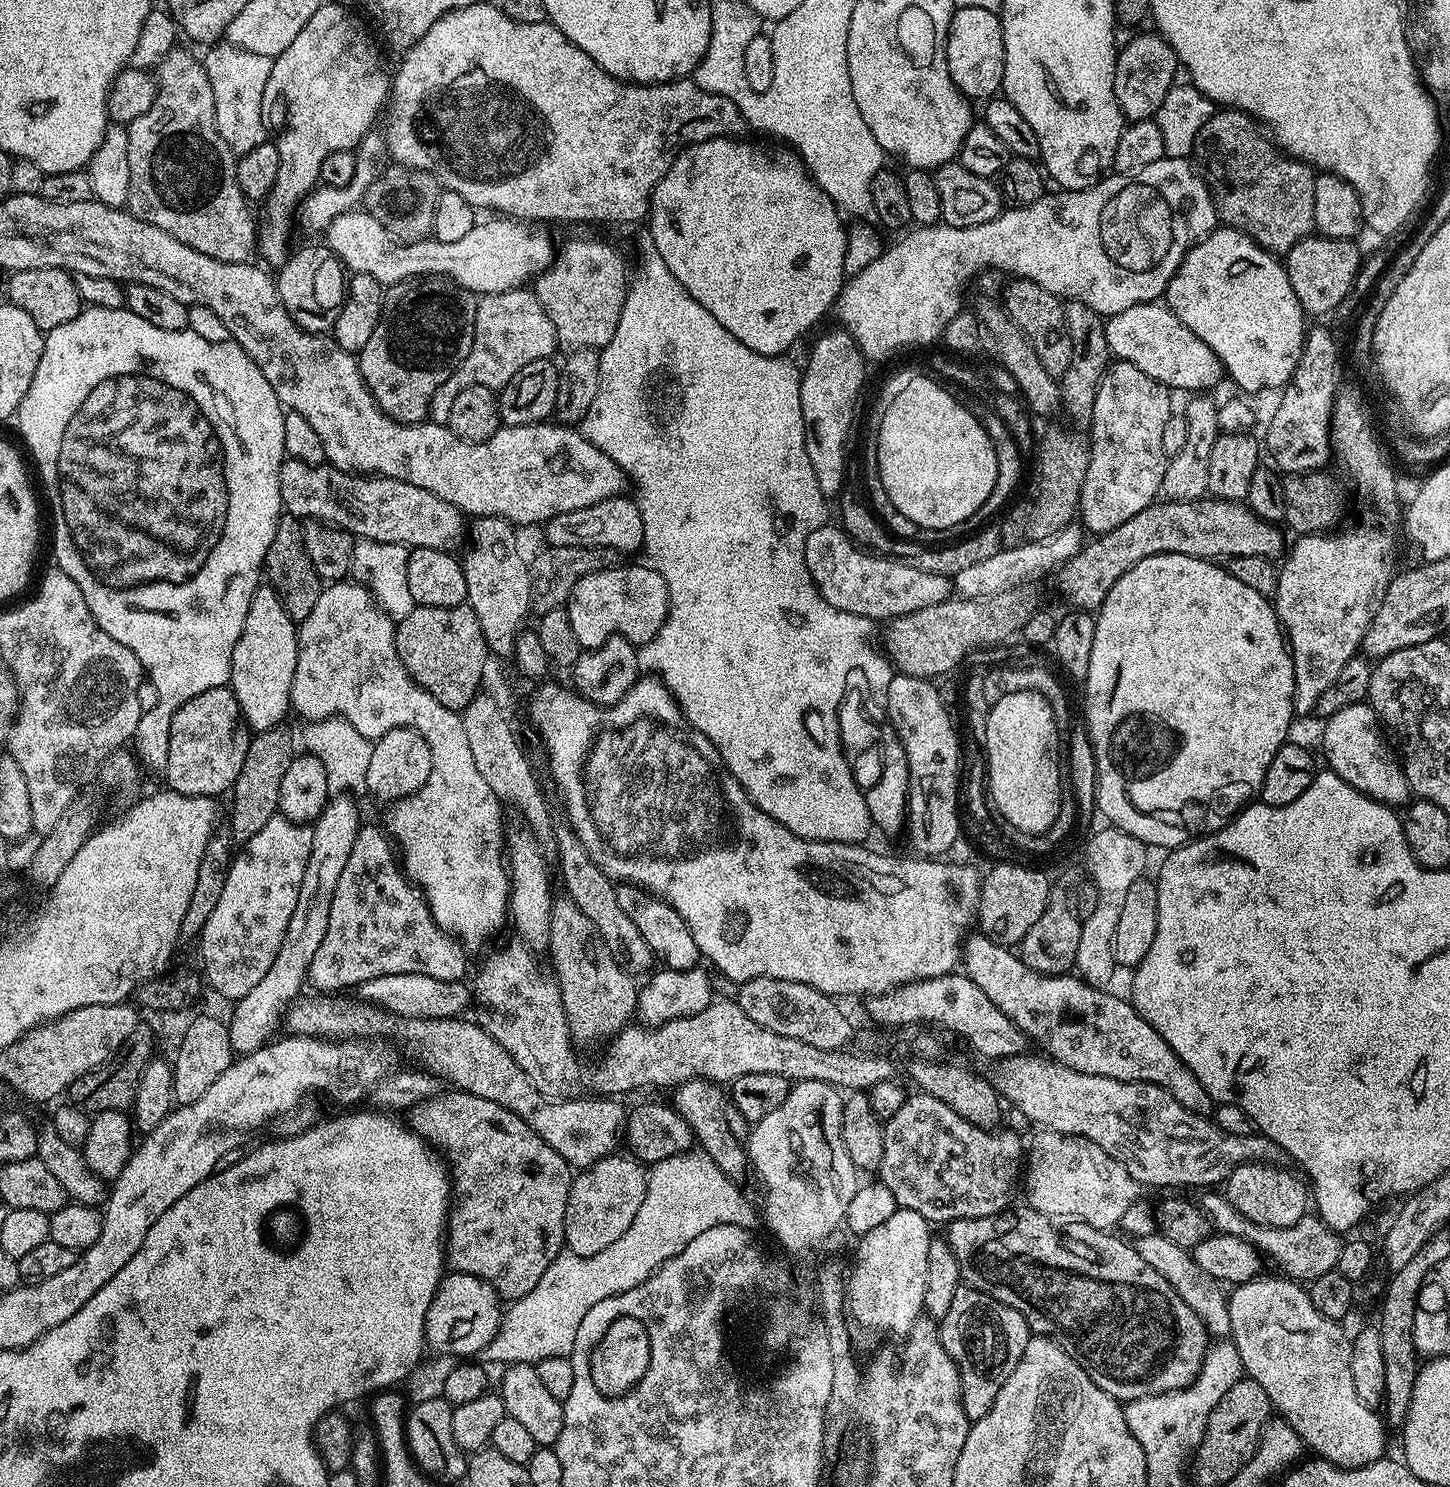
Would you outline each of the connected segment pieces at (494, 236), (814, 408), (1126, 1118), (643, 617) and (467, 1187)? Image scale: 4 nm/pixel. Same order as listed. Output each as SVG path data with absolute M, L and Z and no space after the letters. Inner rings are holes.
M353 210L338 214L338 218L330 222L330 226L326 229L326 237L328 236L326 247L335 256L339 256L341 264L349 273L370 274L385 286L402 284L406 280L417 278L443 278L480 296L525 287L533 278L552 267L554 244L552 248L551 238L540 229L543 227L533 226L531 223L515 218L492 219L496 220L488 220L485 224L484 221L477 222L470 230L470 234L464 235L455 242L438 242L435 238L429 238L404 244L393 238L382 226L382 222L378 222L378 218L363 210Z
M839 326L833 328L833 332L817 338L800 378L806 454L810 454L814 478L818 478L818 486L825 498L839 497L846 488L844 475L848 472L848 427L852 424L852 411L856 408L856 399L864 384L866 365L866 357L855 338Z
M1028 1055L1013 1056L1011 1060L1002 1060L995 1065L994 1083L1001 1097L1007 1103L1009 1100L1026 1119L1033 1120L1041 1129L1081 1136L1096 1142L1110 1158L1121 1163L1141 1186L1149 1184L1152 1188L1172 1188L1168 1190L1208 1190L1223 1185L1228 1175L1240 1164L1276 1162L1278 1158L1281 1159L1280 1145L1273 1142L1271 1136L1235 1136L1219 1128L1215 1119L1186 1110L1186 1106L1182 1106L1169 1092L1156 1084L1082 1074L1065 1064L1049 1062L1043 1055Z
M644 562L603 568L586 574L586 578L578 578L566 611L581 649L602 646L612 636L624 636L631 644L643 646L655 639L668 617L666 582L662 574Z
M445 1090L439 1096L431 1096L428 1100L415 1104L410 1109L410 1127L413 1132L432 1146L435 1146L446 1157L446 1162L454 1162L454 1167L450 1169L450 1207L448 1209L448 1226L446 1229L446 1260L455 1271L474 1274L478 1278L487 1280L495 1288L497 1296L501 1301L511 1302L522 1299L538 1282L542 1279L542 1274L546 1274L546 1269L550 1267L550 1262L558 1258L558 1254L565 1251L566 1241L564 1239L564 1219L568 1213L568 1195L572 1189L574 1179L573 1169L565 1160L554 1151L550 1145L541 1138L538 1133L530 1128L518 1114L498 1106L498 1102L490 1102L486 1098L478 1098L469 1092L459 1090Z

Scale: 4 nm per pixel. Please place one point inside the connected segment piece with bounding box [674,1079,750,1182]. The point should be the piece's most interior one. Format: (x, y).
(704, 1105)

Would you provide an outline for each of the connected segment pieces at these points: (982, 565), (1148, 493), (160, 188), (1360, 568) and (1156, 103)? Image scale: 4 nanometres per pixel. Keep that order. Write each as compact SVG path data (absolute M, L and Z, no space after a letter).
M1079 523L1068 524L1058 534L1041 540L1028 540L1018 545L1016 549L1002 548L992 557L959 571L954 577L954 588L963 599L982 600L985 596L997 596L1008 589L1023 585L1024 580L1032 580L1043 572L1051 573L1059 569L1067 560L1072 560L1080 553L1086 543L1086 532Z
M1125 360L1113 363L1100 379L1090 425L1092 440L1090 436L1088 469L1082 482L1078 505L1079 519L1089 533L1103 534L1122 526L1122 522L1146 510L1160 496L1162 478L1166 474L1166 466L1170 459L1162 450L1162 434L1166 422L1174 415L1172 400L1168 396L1171 396L1169 389L1150 378L1150 374L1142 374L1138 366Z
M173 50L168 52L166 58L162 58L162 62L156 65L154 69L156 77L156 97L154 102L150 106L150 110L146 110L146 114L134 118L134 122L127 125L128 153L130 154L130 194L128 195L126 208L132 215L137 216L139 220L150 222L150 226L158 226L158 230L166 230L166 234L170 234L170 238L178 238L178 242L186 242L186 246L198 250L198 254L206 254L218 262L243 264L251 257L248 255L251 252L253 255L253 252L257 249L258 220L255 215L252 217L252 212L248 209L251 208L249 201L244 199L242 190L238 186L238 178L236 177L236 161L238 158L230 150L230 146L226 146L226 142L222 142L222 134L218 134L216 115L214 114L214 92L210 90L210 80L204 65L197 57L195 60L190 53L180 51Z
M1360 524L1357 528L1352 528L1349 532L1333 531L1331 534L1304 534L1299 537L1300 540L1287 553L1288 561L1285 562L1284 568L1279 569L1280 577L1278 578L1278 586L1276 587L1276 595L1274 597L1274 607L1276 616L1280 619L1280 626L1284 630L1285 637L1288 641L1288 647L1292 653L1292 661L1294 662L1294 686L1296 693L1294 694L1294 702L1296 703L1294 712L1297 717L1306 714L1312 714L1315 710L1315 703L1321 697L1322 692L1334 685L1335 680L1341 674L1343 667L1361 651L1364 635L1370 626L1370 622L1374 618L1374 614L1378 614L1378 606L1382 606L1382 598L1386 594L1386 590L1390 586L1394 575L1394 567L1392 563L1396 560L1396 540L1392 537L1392 532L1388 528L1383 528L1380 524Z
M1152 30L1134 37L1125 48L1123 45L1117 51L1114 94L1125 121L1150 120L1155 117L1156 111L1165 101L1167 91L1177 83L1176 68L1178 72L1176 52L1163 36Z

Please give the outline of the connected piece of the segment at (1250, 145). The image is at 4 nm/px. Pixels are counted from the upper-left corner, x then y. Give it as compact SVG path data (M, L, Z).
M1236 108L1216 110L1197 134L1194 156L1200 159L1199 167L1208 187L1212 189L1216 215L1227 227L1246 233L1255 244L1260 244L1273 254L1287 254L1299 240L1313 231L1316 181L1313 169L1303 160L1294 160L1285 155L1248 113Z

